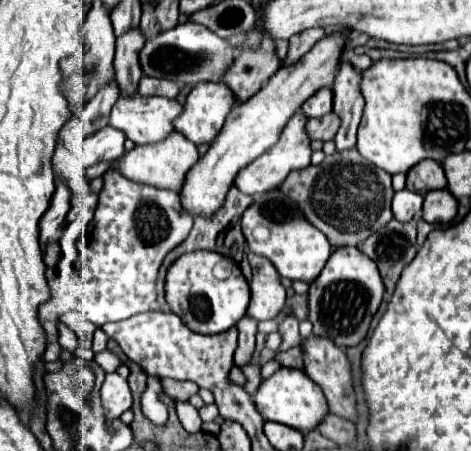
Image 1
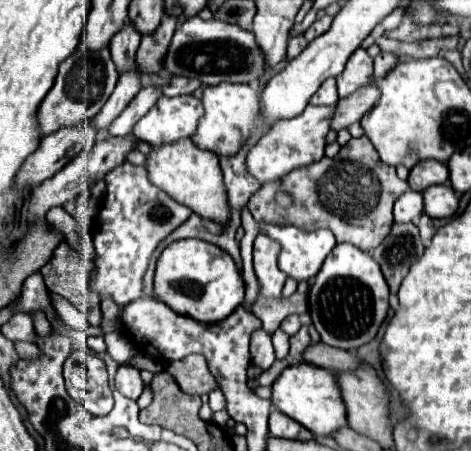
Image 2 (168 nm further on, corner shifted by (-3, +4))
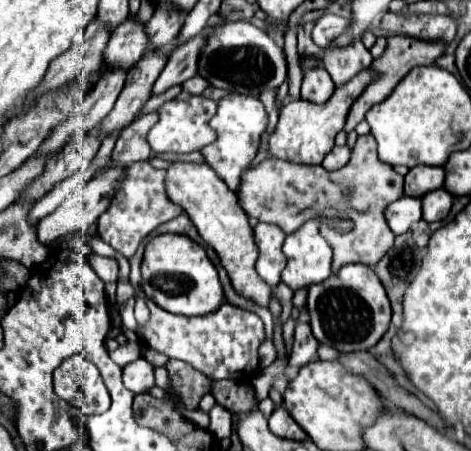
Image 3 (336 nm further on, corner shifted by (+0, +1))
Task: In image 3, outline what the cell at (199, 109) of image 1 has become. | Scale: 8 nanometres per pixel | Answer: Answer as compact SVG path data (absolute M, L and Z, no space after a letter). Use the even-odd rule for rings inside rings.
M235 91L233 93L225 93L217 101L217 113L209 121L209 125L217 133L217 139L213 143L209 143L207 147L203 147L201 155L217 171L217 175L221 175L221 179L227 183L227 187L233 193L239 193L241 175L243 175L245 167L249 165L249 161L255 157L261 133L267 127L265 107L253 95L243 95L243 93L235 93Z

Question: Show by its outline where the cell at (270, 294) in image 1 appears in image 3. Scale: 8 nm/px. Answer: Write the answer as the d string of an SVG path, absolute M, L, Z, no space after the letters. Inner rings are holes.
M259 223L255 229L255 243L259 247L259 259L257 259L257 275L275 289L281 281L281 271L285 269L285 255L281 251L281 245L285 241L285 233L273 225Z

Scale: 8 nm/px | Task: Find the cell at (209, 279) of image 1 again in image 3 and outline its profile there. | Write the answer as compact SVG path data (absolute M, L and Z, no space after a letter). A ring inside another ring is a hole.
M165 233L151 239L145 249L141 273L143 293L161 309L173 315L197 317L205 313L215 313L225 303L225 293L215 265L205 255L205 249L185 235Z

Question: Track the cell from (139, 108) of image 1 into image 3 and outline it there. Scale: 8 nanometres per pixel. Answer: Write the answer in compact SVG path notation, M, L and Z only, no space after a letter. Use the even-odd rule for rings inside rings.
M181 91L175 99L165 101L159 107L159 111L157 111L159 121L147 133L147 143L151 145L151 149L155 153L165 153L165 151L171 151L171 153L191 153L191 151L199 151L201 147L205 147L205 145L215 141L213 129L209 127L209 119L217 111L215 107L217 105L215 105L213 99Z

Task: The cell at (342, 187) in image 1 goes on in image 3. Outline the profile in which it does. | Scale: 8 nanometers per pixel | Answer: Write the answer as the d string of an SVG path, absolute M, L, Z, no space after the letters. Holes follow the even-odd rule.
M363 135L357 139L351 151L349 163L335 171L327 171L321 165L293 165L289 161L265 159L261 165L243 173L239 203L249 217L255 217L263 223L277 225L285 233L295 233L309 219L349 219L353 223L351 231L341 233L337 229L321 229L321 235L333 247L333 269L339 269L341 265L347 265L347 263L375 265L393 247L395 235L385 221L385 209L401 195L403 195L403 177L395 173L391 165L379 161L377 143L373 141L371 135Z

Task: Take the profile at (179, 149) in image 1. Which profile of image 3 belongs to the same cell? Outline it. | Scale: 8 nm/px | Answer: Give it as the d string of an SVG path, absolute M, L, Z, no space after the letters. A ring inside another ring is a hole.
M173 161L165 169L165 191L167 197L181 205L193 225L197 227L199 235L207 245L211 245L223 267L227 269L233 287L253 299L255 303L267 307L271 289L265 285L265 281L259 281L255 273L255 261L257 261L257 247L253 241L253 229L247 223L247 215L241 209L237 197L231 193L231 189L225 185L225 181L215 173L213 167L207 163L189 163L189 161Z

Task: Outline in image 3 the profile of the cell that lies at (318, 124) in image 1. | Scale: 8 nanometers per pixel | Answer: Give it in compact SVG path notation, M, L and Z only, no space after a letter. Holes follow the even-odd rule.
M395 35L387 39L387 47L383 51L381 57L373 59L371 63L371 69L379 73L379 77L375 81L371 81L363 93L355 99L355 103L351 105L349 109L349 115L347 115L347 121L345 121L345 131L353 131L357 123L363 121L365 113L369 107L373 107L375 103L381 103L385 97L389 97L389 93L395 89L395 85L405 77L405 73L409 73L409 69L417 67L417 65L431 65L435 63L435 59L443 53L443 43L425 43L425 41L417 41L417 39L411 39L411 37L403 37L403 35Z

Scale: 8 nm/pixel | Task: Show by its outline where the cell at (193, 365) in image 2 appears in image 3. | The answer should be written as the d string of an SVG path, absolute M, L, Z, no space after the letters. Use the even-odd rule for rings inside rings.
M211 379L209 383L211 383L211 395L215 397L215 401L225 409L229 409L231 413L245 415L257 403L253 395L253 387L245 387L243 383L237 383L233 379L225 379L225 381Z

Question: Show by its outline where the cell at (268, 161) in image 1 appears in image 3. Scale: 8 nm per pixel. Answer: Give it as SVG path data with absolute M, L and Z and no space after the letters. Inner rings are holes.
M363 69L357 77L353 77L353 81L349 81L349 85L337 87L333 97L325 105L313 105L303 99L287 103L279 113L279 123L275 131L269 135L269 157L301 165L319 165L325 159L325 155L333 149L335 135L343 129L351 103L367 87L371 79L375 79L375 73L371 69Z

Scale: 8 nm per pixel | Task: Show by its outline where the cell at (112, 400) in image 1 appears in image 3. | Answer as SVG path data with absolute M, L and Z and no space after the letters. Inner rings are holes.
M137 359L123 367L123 385L133 391L135 395L147 393L155 381L153 381L153 365L145 359Z

